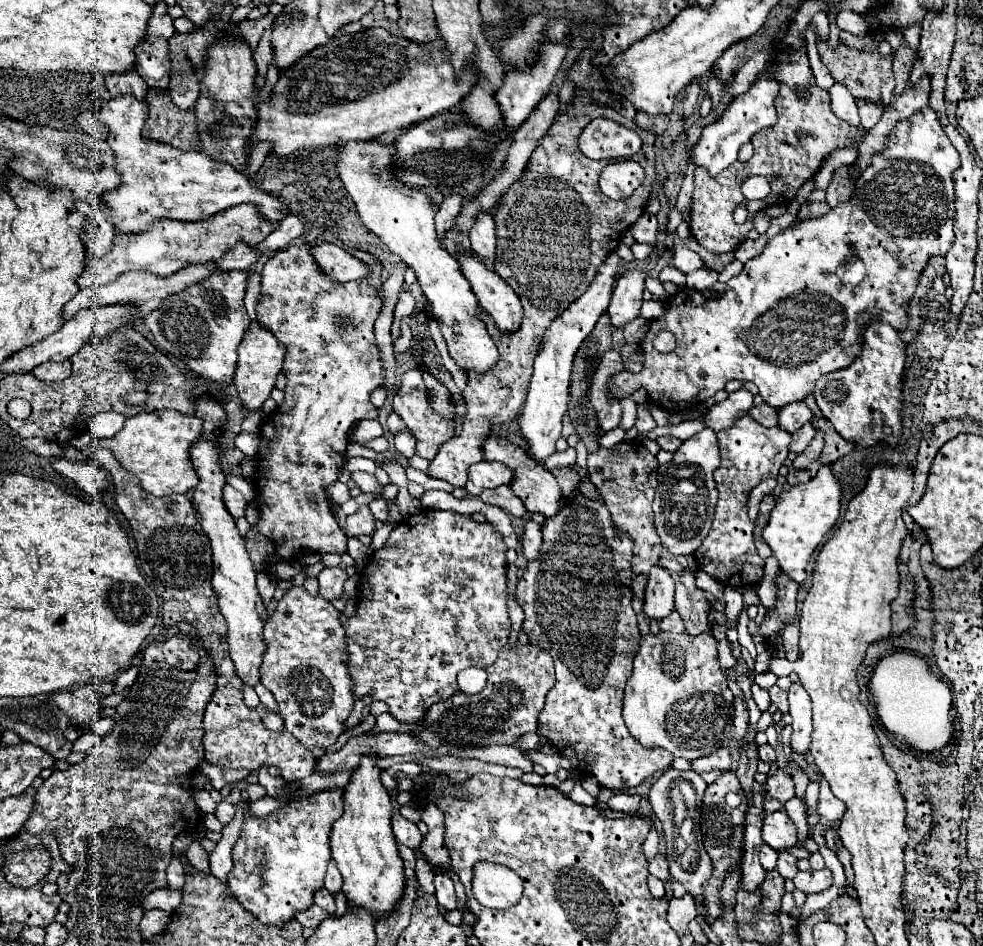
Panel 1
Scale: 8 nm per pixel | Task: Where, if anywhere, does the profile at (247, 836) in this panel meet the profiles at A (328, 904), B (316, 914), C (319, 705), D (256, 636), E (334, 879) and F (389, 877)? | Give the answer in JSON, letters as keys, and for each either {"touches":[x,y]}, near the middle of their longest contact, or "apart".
{"A":{"touches":[315,893]},"B":{"touches":[304,910]},"C":"apart","D":"apart","E":{"touches":[325,873]},"F":{"touches":[334,822]}}

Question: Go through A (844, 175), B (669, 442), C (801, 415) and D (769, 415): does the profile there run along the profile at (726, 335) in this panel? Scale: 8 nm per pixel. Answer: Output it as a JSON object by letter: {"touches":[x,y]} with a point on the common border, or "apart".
{"A":{"touches":[847,199]},"B":"apart","C":{"touches":[791,403]},"D":{"touches":[771,407]}}

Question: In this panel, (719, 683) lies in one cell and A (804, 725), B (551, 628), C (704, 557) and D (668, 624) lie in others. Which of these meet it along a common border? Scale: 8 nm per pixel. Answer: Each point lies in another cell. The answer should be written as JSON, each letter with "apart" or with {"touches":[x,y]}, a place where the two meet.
{"A":"apart","B":{"touches":[622,714]},"C":"apart","D":{"touches":[673,631]}}

